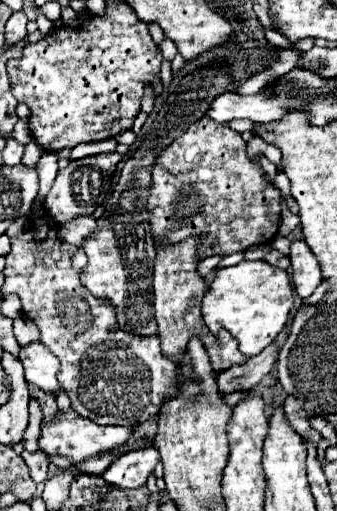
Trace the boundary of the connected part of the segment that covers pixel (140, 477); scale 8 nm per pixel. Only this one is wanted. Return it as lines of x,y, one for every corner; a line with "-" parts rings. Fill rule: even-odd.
155,446
131,450
123,456
119,456
105,472
105,482
119,486
119,488
139,488
147,482
149,474
153,472
155,464
161,460

